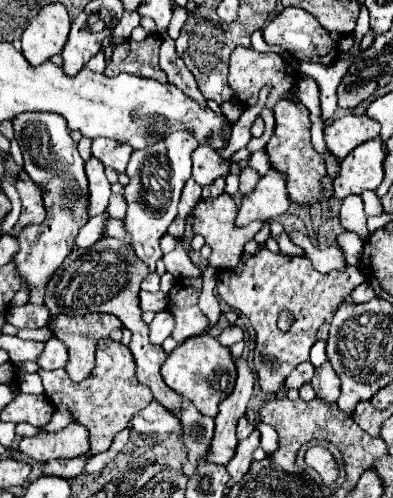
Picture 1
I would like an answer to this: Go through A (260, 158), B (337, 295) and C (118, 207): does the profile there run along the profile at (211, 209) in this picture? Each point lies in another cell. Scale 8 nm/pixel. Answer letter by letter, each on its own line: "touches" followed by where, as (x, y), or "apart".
A: apart
B: touches (227, 268)
C: apart

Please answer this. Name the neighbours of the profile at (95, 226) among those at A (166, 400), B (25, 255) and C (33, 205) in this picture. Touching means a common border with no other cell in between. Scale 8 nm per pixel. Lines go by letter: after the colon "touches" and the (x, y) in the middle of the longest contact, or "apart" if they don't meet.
A: touches (85, 247)
B: touches (79, 232)
C: apart

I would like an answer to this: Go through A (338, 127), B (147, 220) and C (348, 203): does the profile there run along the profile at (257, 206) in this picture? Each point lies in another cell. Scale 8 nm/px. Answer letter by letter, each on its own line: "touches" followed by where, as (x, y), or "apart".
A: apart
B: apart
C: apart

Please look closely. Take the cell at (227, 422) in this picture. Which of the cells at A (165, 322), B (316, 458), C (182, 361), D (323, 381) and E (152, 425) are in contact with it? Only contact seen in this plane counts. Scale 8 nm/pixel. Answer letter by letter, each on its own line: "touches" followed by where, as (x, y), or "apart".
A: apart
B: apart
C: touches (232, 389)
D: apart
E: apart

